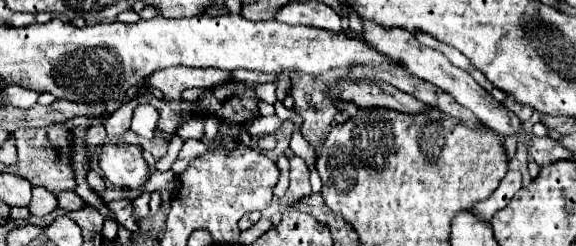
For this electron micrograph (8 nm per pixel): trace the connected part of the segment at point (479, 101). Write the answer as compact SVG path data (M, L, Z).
M363 21L363 23L365 23L365 33L363 33L363 37L365 37L365 41L367 41L373 49L377 49L379 53L383 53L383 55L391 57L393 61L397 61L397 63L399 63L401 67L405 67L411 75L421 77L421 79L425 79L425 81L429 81L429 83L433 83L433 85L437 85L441 91L453 95L459 105L467 107L483 125L487 125L489 129L497 131L499 135L507 137L507 135L519 135L519 133L521 133L521 121L519 121L519 117L517 117L513 111L509 111L507 107L503 107L503 103L497 103L497 101L491 97L491 93L487 93L481 85L477 85L477 83L473 81L473 77L471 77L467 71L463 71L463 69L451 65L449 59L447 59L443 53L439 53L439 51L435 51L435 49L429 49L429 47L423 47L423 45L421 45L411 33L407 33L405 29L391 29L391 31L387 31L387 29L383 29L381 25L375 25L375 23L371 23L371 21Z

